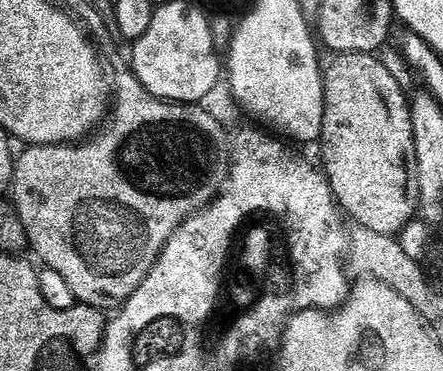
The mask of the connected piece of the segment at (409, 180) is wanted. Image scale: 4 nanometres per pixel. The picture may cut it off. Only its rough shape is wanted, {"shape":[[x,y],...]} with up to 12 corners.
{"shape":[[374,54],[325,71],[326,179],[351,223],[420,210],[408,94]]}

